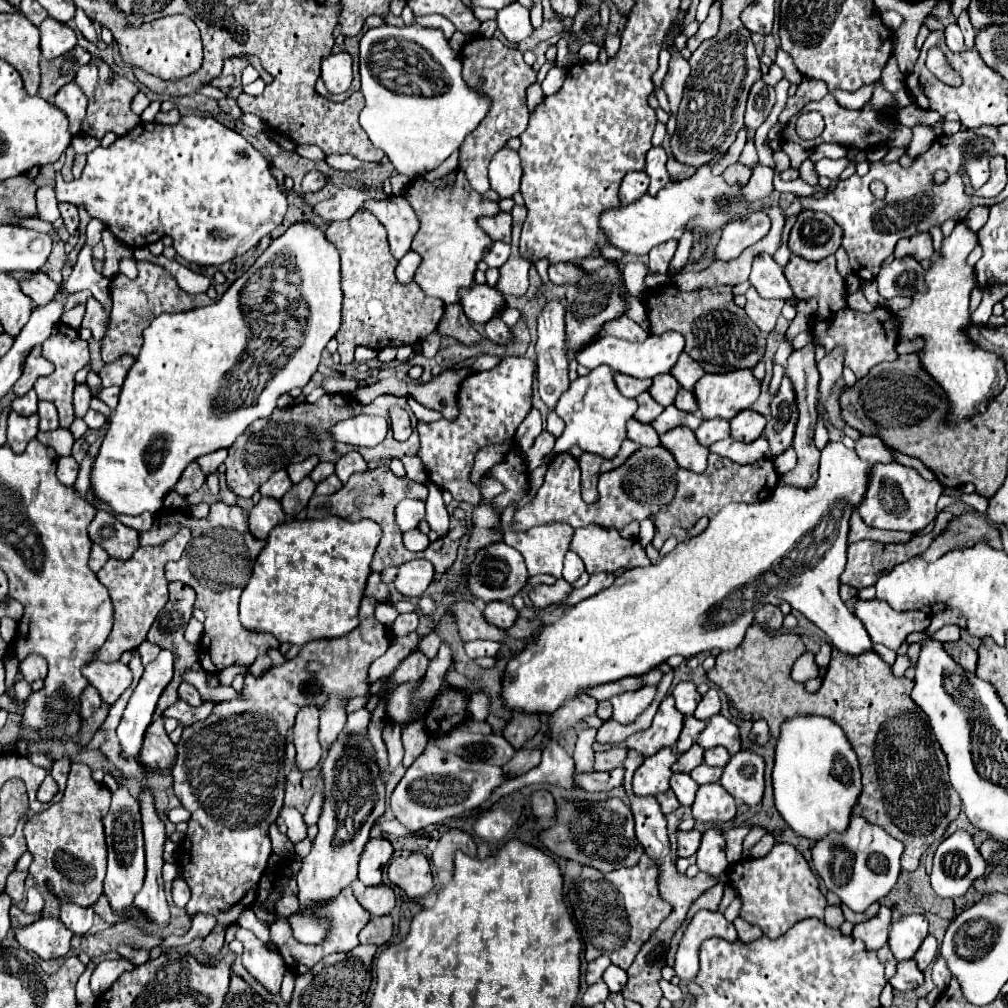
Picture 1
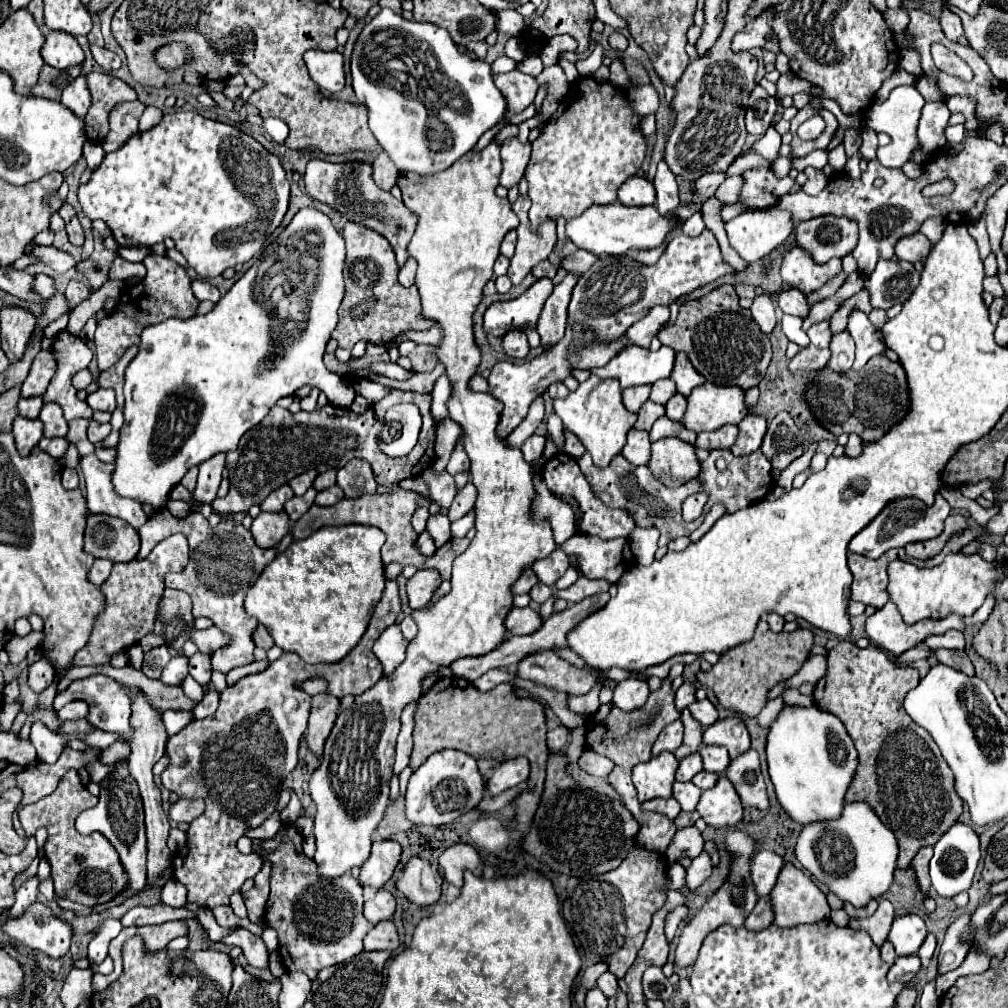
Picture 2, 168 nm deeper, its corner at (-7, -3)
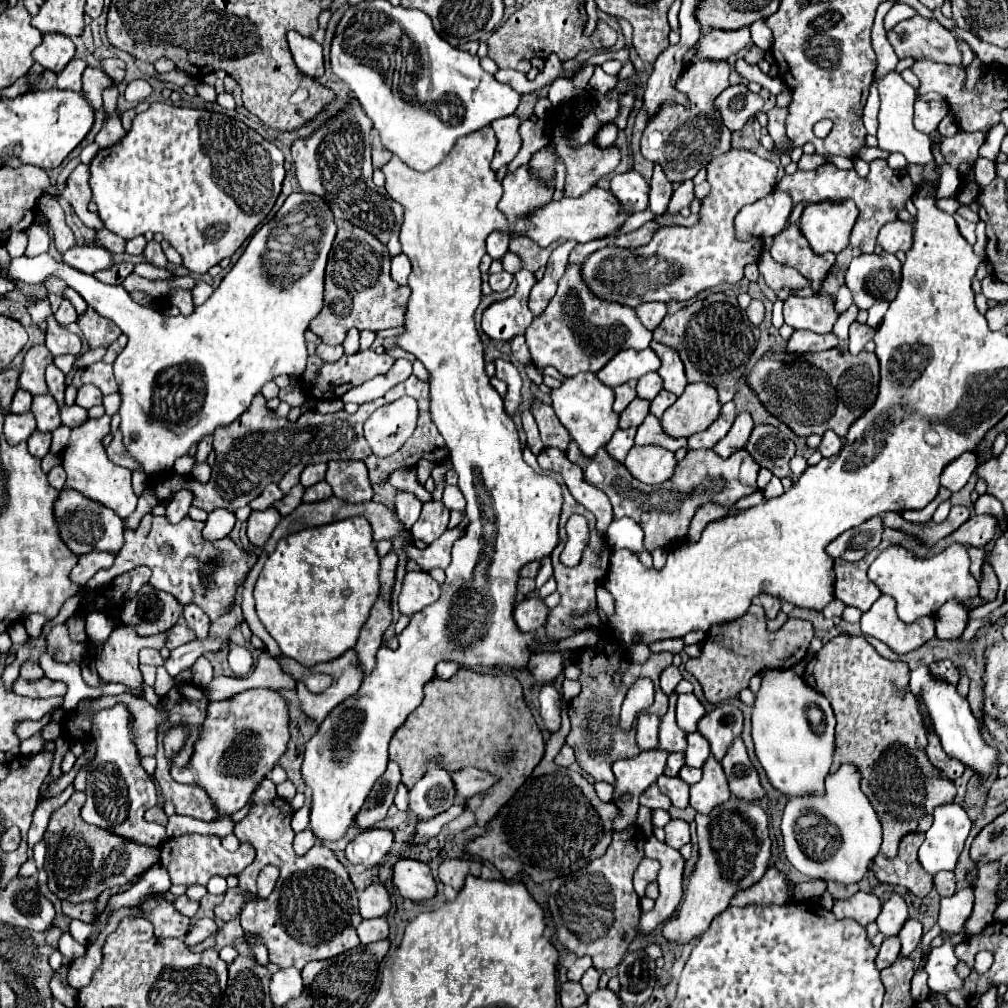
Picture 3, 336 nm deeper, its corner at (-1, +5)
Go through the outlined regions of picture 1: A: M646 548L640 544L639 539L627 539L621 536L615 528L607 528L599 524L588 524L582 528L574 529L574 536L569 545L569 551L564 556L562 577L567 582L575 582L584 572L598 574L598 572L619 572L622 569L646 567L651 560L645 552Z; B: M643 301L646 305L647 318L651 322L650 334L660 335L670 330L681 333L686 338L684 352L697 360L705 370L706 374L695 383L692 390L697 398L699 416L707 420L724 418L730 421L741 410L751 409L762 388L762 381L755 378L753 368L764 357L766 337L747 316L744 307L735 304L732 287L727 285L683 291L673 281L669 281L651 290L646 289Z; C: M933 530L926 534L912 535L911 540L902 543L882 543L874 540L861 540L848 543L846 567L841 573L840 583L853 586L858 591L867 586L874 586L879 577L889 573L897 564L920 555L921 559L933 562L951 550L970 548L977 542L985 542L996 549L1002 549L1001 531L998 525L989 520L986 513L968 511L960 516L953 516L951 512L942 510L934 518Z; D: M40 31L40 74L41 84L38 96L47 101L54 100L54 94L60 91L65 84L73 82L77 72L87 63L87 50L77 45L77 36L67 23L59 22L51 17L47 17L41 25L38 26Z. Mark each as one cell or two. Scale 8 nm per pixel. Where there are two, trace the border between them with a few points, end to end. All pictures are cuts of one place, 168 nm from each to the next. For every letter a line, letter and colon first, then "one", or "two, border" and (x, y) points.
A: two, border (569, 550), (574, 551), (579, 556), (586, 571)
B: two, border (752, 369), (750, 367), (742, 367), (721, 373), (706, 373)
C: two, border (953, 517), (936, 536), (919, 554)
D: two, border (76, 45), (52, 59), (42, 59)

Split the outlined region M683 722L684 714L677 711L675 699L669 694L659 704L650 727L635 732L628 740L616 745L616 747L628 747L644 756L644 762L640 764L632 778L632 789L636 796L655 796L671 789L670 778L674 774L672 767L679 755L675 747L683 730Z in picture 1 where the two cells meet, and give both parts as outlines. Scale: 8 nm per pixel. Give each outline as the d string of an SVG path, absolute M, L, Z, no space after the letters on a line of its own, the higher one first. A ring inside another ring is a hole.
M669 694L659 704L650 727L635 732L616 747L628 747L644 757L656 754L661 748L675 748L683 722L684 714L677 711L675 699Z
M674 747L661 748L656 754L644 757L632 778L632 789L636 796L647 797L669 791L672 767L678 758Z

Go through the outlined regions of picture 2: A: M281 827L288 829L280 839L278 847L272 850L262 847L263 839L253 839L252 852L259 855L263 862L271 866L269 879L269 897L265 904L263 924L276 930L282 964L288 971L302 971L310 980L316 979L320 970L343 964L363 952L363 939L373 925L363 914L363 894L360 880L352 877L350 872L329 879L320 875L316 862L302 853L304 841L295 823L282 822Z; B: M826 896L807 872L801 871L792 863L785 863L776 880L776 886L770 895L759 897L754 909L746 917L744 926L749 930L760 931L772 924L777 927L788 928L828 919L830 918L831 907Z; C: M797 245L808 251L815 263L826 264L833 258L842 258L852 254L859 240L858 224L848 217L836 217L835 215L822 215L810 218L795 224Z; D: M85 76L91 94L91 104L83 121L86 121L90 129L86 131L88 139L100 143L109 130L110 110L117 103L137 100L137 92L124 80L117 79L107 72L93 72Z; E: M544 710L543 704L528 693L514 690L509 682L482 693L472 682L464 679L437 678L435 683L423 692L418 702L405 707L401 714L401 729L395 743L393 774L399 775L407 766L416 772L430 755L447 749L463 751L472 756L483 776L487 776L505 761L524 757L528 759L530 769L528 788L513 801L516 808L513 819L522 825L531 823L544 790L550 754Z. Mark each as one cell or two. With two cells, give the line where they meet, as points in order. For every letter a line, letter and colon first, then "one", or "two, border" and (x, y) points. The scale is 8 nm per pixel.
A: one
B: two, border (770, 894), (771, 907), (774, 913), (773, 923)
C: one
D: one
E: two, border (417, 702), (412, 716), (412, 750), (409, 754), (407, 765)

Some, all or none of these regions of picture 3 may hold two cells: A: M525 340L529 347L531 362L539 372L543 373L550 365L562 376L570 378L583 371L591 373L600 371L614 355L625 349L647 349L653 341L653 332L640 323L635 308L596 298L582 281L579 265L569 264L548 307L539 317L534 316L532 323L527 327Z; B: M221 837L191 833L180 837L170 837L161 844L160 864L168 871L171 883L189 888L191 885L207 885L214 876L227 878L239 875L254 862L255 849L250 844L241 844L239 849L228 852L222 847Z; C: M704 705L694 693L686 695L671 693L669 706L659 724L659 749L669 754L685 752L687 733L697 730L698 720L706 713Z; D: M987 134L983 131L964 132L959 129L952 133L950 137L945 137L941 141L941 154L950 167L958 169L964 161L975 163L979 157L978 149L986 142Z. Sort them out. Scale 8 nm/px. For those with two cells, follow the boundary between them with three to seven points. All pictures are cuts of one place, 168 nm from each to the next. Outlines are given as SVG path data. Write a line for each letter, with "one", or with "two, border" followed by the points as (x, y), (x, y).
A: one
B: one
C: two, border (678, 694), (676, 697), (675, 718), (677, 723), (687, 732)
D: one

